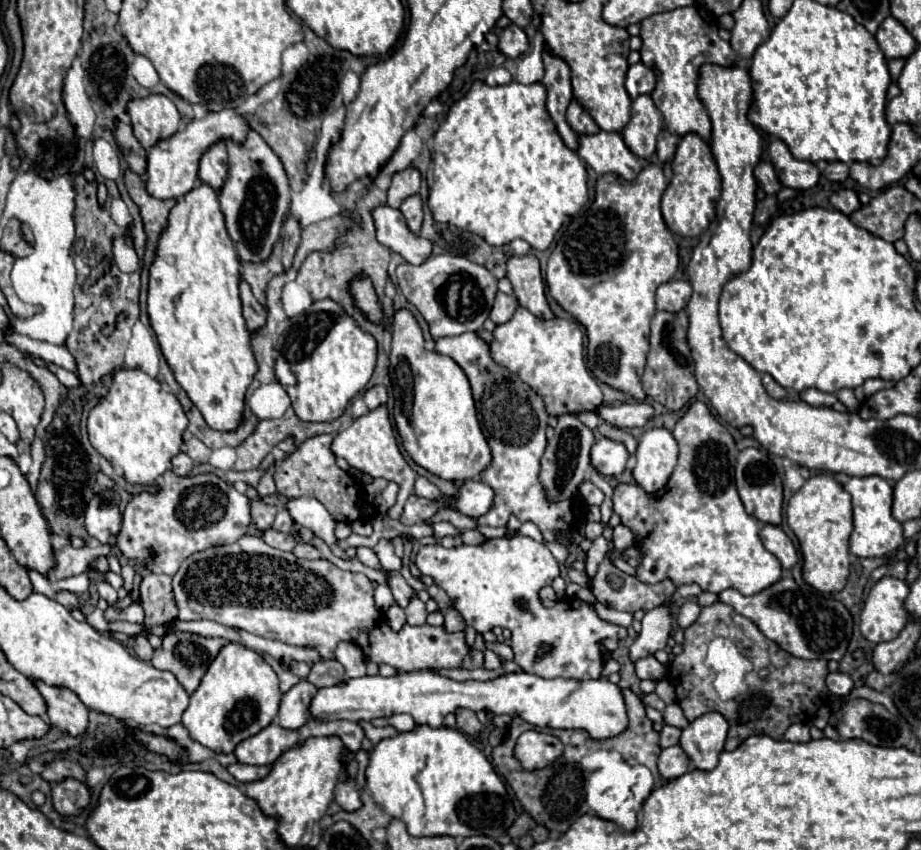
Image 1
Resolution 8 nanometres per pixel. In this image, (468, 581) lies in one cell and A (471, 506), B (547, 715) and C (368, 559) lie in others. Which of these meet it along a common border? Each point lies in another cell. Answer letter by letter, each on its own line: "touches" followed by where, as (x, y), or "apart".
A: apart
B: touches (560, 676)
C: apart

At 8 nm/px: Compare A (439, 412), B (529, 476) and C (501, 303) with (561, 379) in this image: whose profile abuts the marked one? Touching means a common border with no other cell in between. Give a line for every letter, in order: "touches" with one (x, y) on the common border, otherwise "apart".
A: apart
B: touches (519, 378)
C: touches (510, 318)

